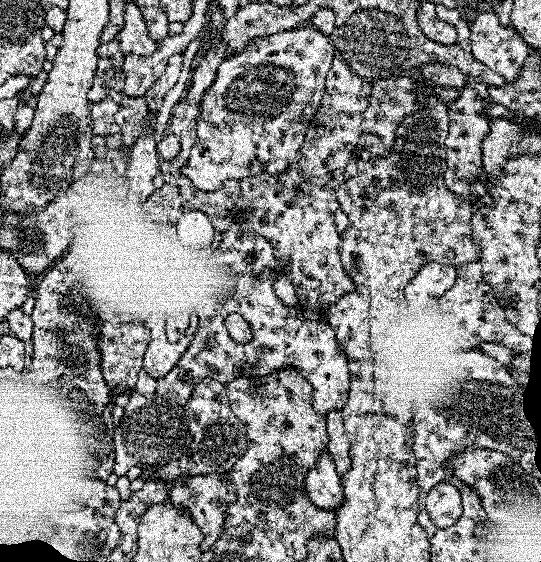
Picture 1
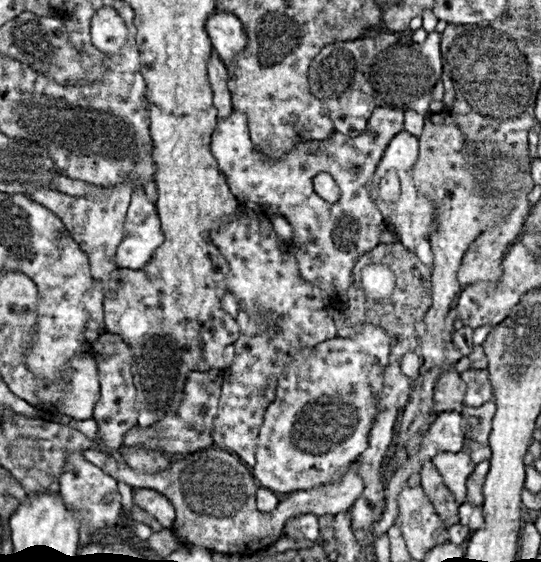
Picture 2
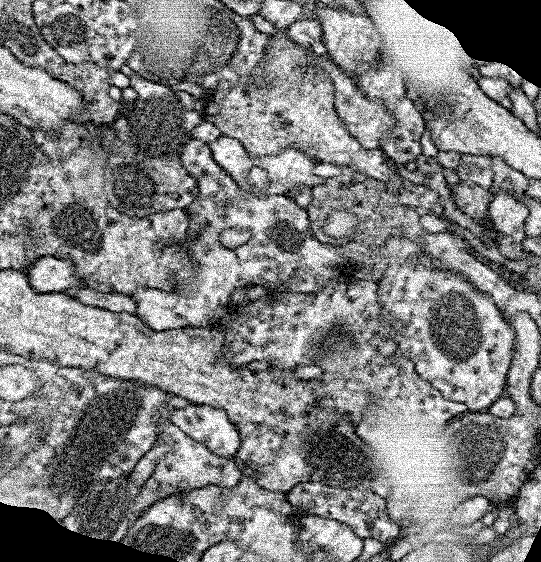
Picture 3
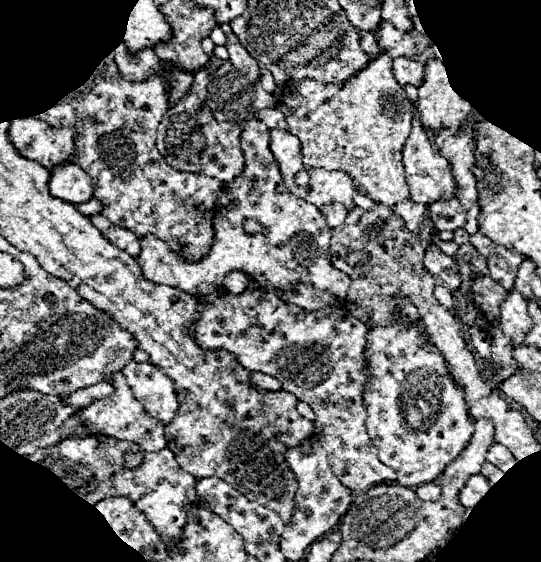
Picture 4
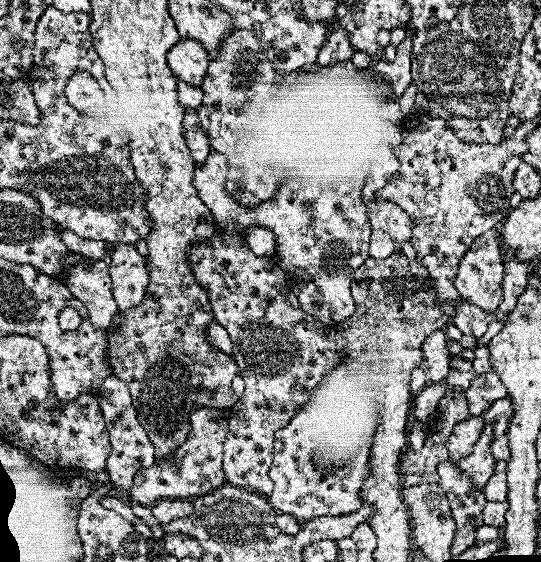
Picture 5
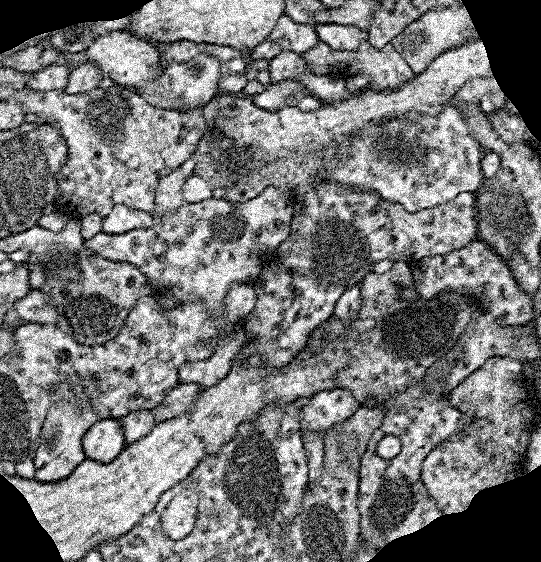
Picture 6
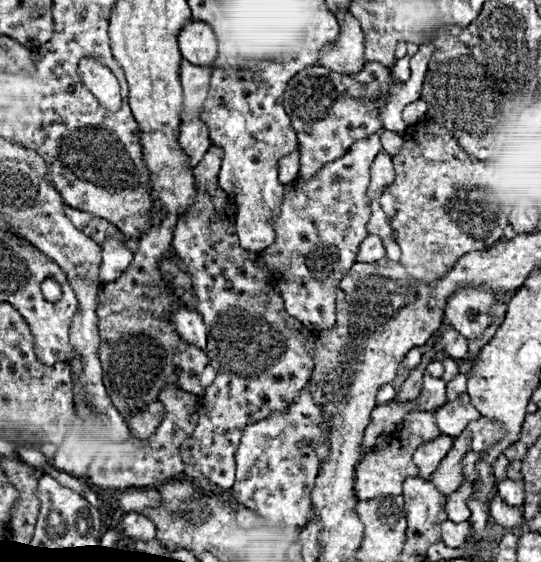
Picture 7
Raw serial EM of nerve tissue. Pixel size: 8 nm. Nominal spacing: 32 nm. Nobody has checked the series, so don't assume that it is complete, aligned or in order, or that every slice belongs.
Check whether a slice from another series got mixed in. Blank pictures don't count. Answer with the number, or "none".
none

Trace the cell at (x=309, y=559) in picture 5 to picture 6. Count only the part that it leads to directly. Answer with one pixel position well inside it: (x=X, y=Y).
(x=508, y=126)

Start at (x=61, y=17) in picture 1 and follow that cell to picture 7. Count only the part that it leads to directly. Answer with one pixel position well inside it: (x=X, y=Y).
(x=515, y=493)

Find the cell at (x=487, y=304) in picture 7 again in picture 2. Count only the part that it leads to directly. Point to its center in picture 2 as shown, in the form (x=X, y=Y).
(x=483, y=263)

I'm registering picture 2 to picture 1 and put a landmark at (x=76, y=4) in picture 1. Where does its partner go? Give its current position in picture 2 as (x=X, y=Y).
(x=515, y=497)

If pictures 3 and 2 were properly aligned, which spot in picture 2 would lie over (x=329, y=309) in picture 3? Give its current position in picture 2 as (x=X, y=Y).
(x=294, y=302)

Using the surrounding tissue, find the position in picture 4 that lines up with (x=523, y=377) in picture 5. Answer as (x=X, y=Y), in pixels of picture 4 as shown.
(x=526, y=230)

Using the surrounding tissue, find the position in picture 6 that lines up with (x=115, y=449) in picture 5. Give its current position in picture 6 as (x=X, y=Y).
(x=490, y=353)

